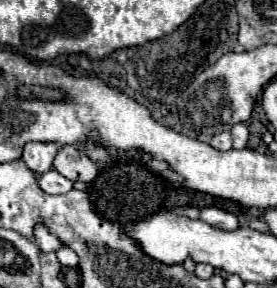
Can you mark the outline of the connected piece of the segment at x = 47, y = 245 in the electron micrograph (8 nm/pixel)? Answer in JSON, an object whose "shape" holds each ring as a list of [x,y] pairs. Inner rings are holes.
{"shape":[[[38,224],[38,226],[36,226],[36,230],[34,230],[34,240],[36,240],[36,244],[38,244],[38,248],[40,248],[42,252],[56,252],[56,250],[62,246],[62,242],[60,242],[54,234],[50,234],[44,224]]]}

